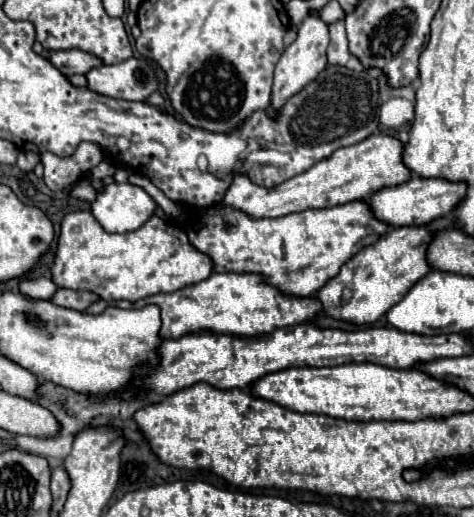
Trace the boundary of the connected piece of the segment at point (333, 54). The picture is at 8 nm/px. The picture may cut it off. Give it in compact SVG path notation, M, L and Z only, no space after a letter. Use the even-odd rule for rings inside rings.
M339 19L329 25L331 33L331 43L327 47L327 57L331 65L345 65L351 57L349 47L347 47L347 35L345 35L345 21Z

